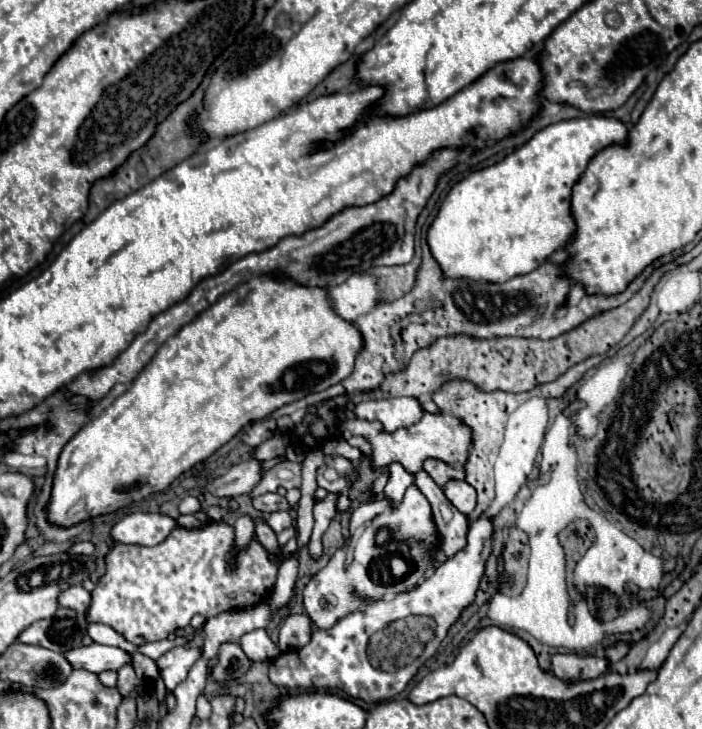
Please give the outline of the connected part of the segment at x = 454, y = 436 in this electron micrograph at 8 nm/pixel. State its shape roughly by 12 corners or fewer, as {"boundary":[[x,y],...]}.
{"boundary":[[425,413],[385,433],[355,417],[341,435],[367,437],[373,467],[399,461],[409,473],[423,459],[465,465],[471,429],[455,415]]}

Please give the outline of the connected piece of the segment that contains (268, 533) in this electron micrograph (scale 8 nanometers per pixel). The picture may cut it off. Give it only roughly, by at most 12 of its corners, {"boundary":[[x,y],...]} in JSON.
{"boundary":[[255,519],[255,535],[277,555],[277,535],[265,519]]}

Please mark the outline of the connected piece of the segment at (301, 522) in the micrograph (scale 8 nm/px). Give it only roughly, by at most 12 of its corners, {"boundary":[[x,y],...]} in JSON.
{"boundary":[[313,507],[297,509],[297,551],[313,531]]}

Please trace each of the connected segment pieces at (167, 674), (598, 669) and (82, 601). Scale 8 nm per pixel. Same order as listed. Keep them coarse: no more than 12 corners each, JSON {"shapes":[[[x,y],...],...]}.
{"shapes":[[[177,645],[157,661],[167,691],[187,677],[199,649]],[[557,653],[551,671],[559,679],[595,679],[607,657]],[[75,585],[59,595],[61,607],[85,613],[91,593]]]}

